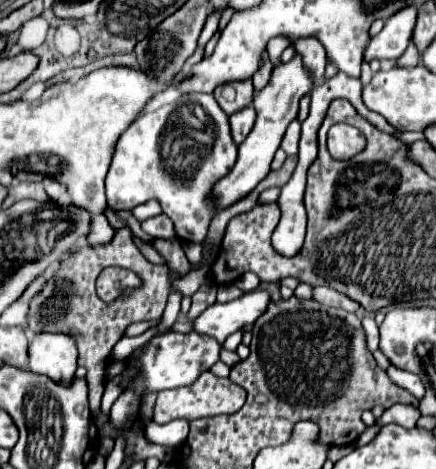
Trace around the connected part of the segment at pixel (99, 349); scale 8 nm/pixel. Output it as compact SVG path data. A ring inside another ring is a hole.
M129 227L117 229L113 241L107 245L83 245L69 255L69 259L61 261L53 277L47 281L45 289L33 297L27 315L27 329L33 335L39 333L67 333L75 339L79 349L79 365L87 369L87 383L89 383L89 405L91 413L97 423L109 421L109 417L99 413L99 403L103 395L103 375L107 357L113 345L123 337L127 325L135 321L159 319L163 315L167 297L171 291L171 277L166 265L149 263L143 253L133 243L133 235ZM109 266L118 266L139 273L143 279L143 287L135 289L127 299L115 299L111 303L103 303L95 293L95 279L97 275Z

